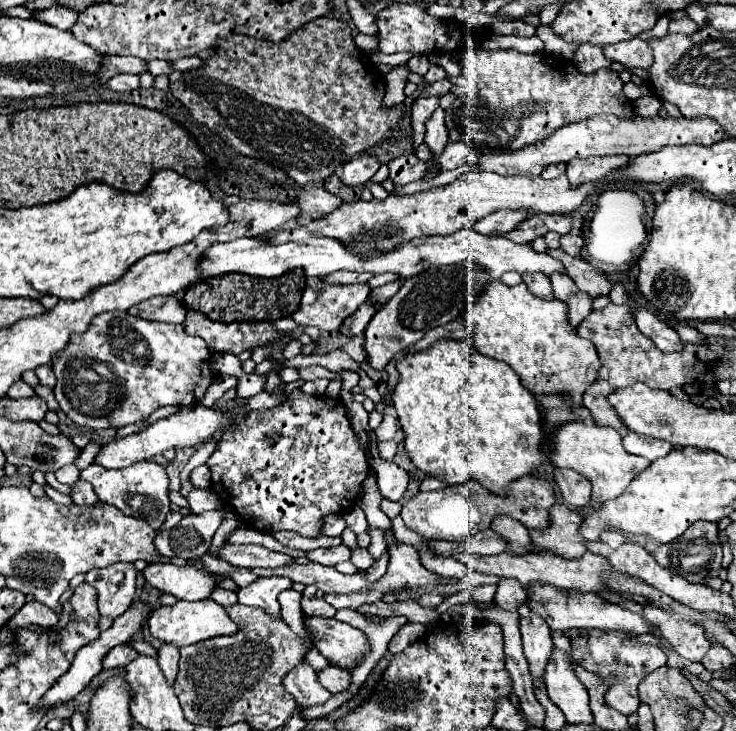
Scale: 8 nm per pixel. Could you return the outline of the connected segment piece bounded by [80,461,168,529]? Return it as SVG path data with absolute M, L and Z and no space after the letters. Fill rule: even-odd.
M140 461L140 463L134 463L130 467L121 469L105 469L96 464L90 464L86 469L80 472L81 479L92 484L96 495L102 499L102 503L108 503L108 505L114 505L118 507L122 513L126 515L134 515L134 517L142 517L144 521L148 521L150 527L158 529L162 523L164 523L164 517L168 513L168 475L166 475L166 469L158 463L152 463L152 461ZM136 495L142 495L146 497L144 501L150 501L154 505L156 501L156 509L148 509L148 503L146 507L140 507L140 509L134 509L132 507L132 497Z

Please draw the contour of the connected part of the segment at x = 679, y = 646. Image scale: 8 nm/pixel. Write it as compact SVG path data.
M644 605L642 615L648 621L654 621L660 629L660 635L684 657L690 661L700 661L708 653L708 639L700 625L674 621L668 613L658 609L656 605Z

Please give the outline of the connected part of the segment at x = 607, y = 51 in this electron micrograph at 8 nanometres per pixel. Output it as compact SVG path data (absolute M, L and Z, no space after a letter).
M630 39L630 41L620 41L614 45L606 45L604 47L604 55L610 61L618 61L626 67L642 67L646 69L646 65L652 65L652 51L648 47L646 41L642 39Z

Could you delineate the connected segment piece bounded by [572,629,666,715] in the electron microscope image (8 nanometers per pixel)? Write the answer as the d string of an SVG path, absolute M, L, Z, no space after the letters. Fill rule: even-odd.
M586 629L584 631L590 639L592 639L592 647L574 647L572 649L572 657L574 661L578 661L580 665L584 665L588 671L592 673L608 673L610 677L614 677L614 685L608 689L608 693L604 695L606 703L614 709L618 709L624 715L636 713L640 699L638 699L638 683L644 679L650 669L650 673L662 665L666 665L666 655L654 647L654 645L634 645L634 643L626 643L622 641L626 637L626 633L622 631L596 631L596 629Z

